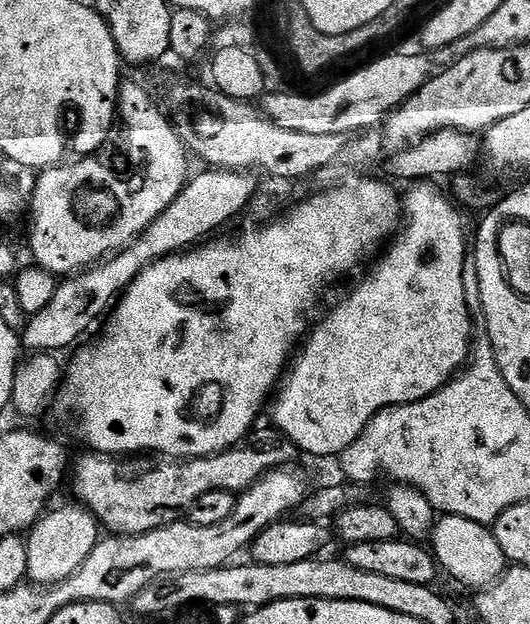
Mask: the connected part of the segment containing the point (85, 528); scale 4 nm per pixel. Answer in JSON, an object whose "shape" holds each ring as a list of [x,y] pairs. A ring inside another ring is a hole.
{"shape":[[[78,502],[70,503],[63,504],[60,508],[48,507],[42,518],[26,533],[29,550],[27,580],[36,586],[65,582],[65,578],[73,575],[81,562],[93,554],[93,546],[101,539],[101,525],[95,515]]]}

